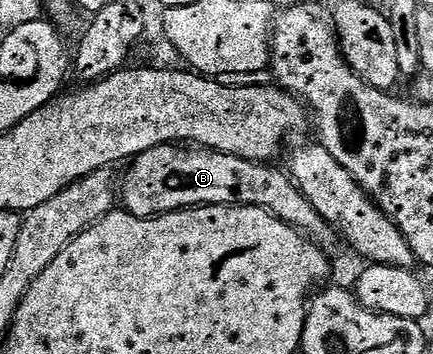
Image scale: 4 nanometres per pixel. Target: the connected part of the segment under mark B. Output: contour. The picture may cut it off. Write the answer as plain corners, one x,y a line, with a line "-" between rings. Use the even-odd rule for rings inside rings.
168,144
149,148
149,152
141,152
126,167
127,175
121,178
121,206
128,214
138,218
158,218
161,214
173,214
177,210
190,210
197,206
256,206
268,210
285,224
289,224
300,234
307,235
312,242
324,248
337,238
336,231
305,200
299,187
291,181
286,173
274,170
274,165
265,162
245,160
241,156
222,154
206,148
184,148
179,144

